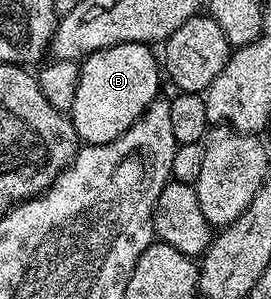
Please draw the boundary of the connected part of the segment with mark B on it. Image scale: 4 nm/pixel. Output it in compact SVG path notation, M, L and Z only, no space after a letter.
M119 43L89 54L80 62L71 120L78 138L85 145L111 143L145 114L145 108L158 100L157 88L163 81L159 57L143 43Z

